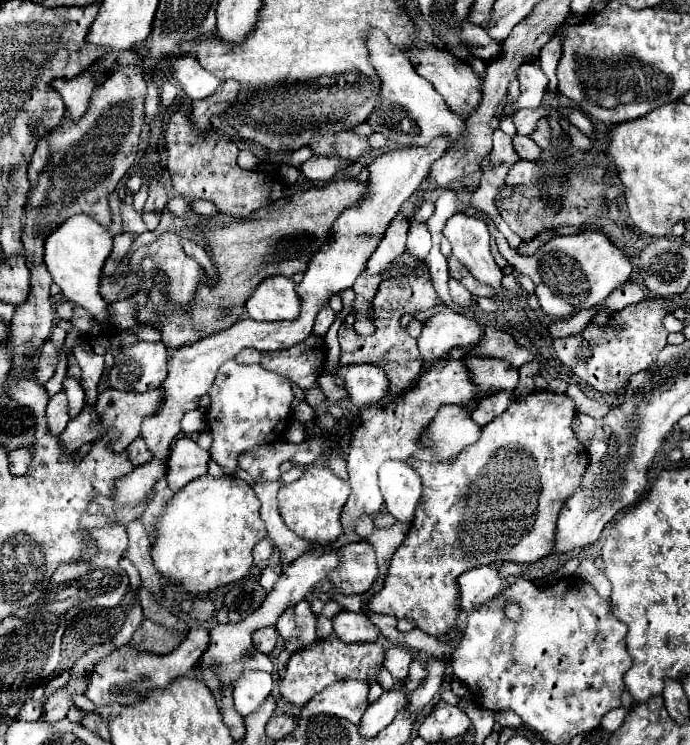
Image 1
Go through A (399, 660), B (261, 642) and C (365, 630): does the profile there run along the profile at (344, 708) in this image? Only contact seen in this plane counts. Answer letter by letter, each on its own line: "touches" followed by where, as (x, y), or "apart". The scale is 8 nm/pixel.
A: apart
B: apart
C: apart

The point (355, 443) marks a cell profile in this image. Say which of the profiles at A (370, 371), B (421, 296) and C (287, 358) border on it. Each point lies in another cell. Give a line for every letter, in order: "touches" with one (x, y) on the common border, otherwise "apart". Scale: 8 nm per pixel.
A: touches (371, 402)
B: touches (410, 387)
C: apart

